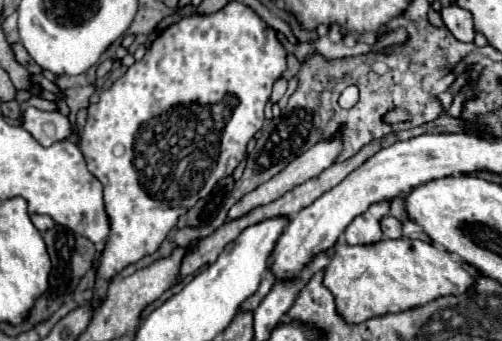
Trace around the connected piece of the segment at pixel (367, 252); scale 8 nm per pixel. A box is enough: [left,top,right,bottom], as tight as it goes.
[324,240,474,324]

